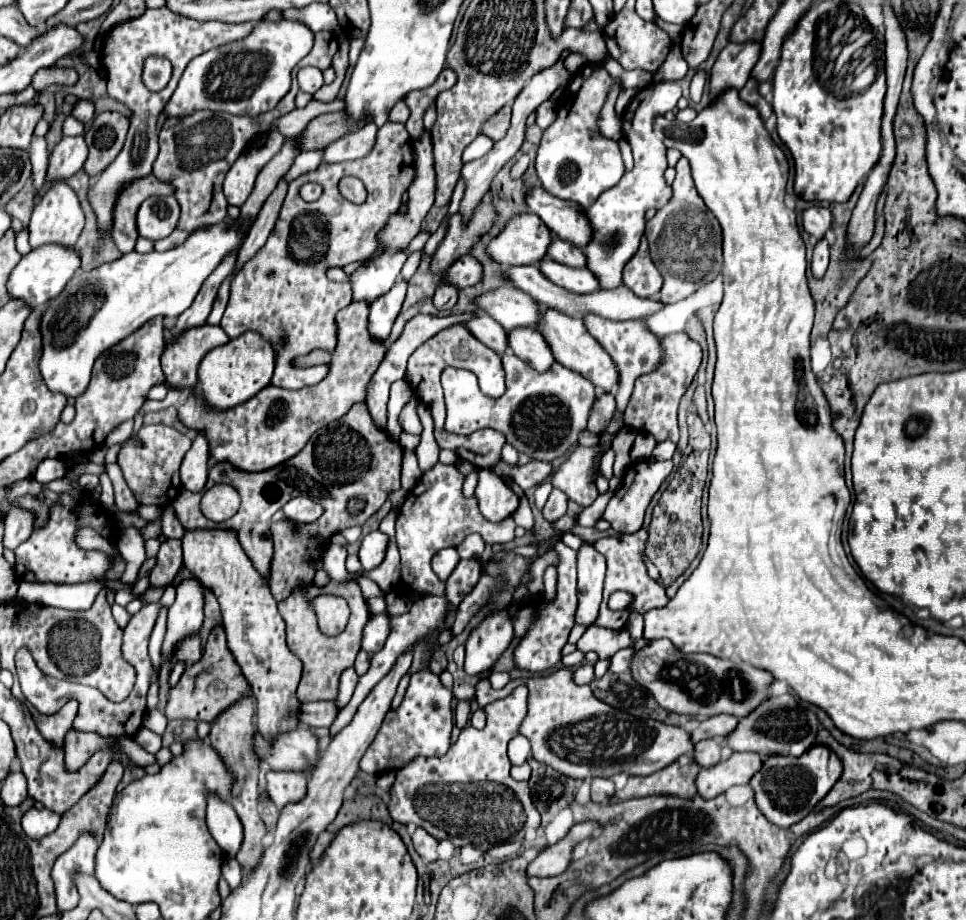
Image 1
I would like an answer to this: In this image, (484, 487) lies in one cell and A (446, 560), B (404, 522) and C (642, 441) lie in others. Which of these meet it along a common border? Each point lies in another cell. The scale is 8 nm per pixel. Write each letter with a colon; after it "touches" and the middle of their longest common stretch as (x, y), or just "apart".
A: apart
B: touches (485, 517)
C: apart

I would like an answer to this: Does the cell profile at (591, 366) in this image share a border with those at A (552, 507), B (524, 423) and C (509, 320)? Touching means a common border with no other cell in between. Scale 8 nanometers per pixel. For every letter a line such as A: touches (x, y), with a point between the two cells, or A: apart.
A: apart
B: touches (580, 374)
C: touches (539, 318)

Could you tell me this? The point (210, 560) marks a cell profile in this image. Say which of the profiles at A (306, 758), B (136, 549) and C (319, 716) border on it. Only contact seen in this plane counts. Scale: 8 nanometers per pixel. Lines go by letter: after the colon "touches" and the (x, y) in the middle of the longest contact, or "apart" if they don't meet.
A: touches (277, 736)
B: apart
C: touches (298, 715)

